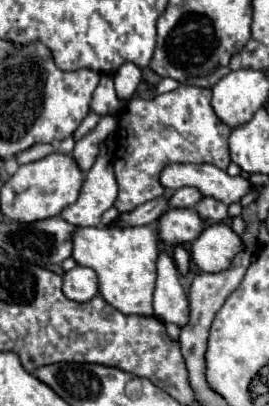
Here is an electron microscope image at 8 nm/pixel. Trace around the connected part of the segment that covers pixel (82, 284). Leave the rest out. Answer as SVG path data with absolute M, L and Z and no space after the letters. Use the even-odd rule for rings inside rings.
M75 266L63 276L63 294L75 302L89 302L99 292L97 274L89 268Z

